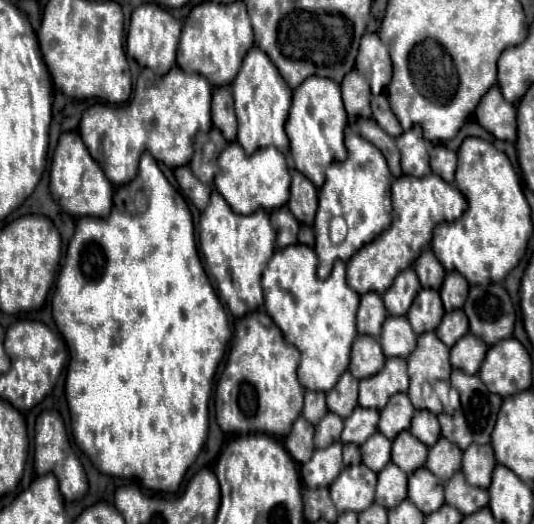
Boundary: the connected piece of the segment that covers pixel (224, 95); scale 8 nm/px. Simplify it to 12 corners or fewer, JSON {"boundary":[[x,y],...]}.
{"boundary":[[220,86],[212,94],[212,122],[228,142],[236,140],[232,92]]}

